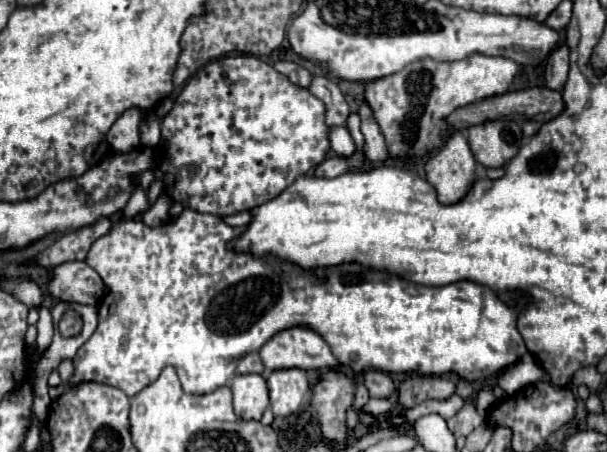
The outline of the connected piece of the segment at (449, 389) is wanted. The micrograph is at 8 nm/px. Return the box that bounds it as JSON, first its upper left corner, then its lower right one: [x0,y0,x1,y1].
[399,376,455,408]

